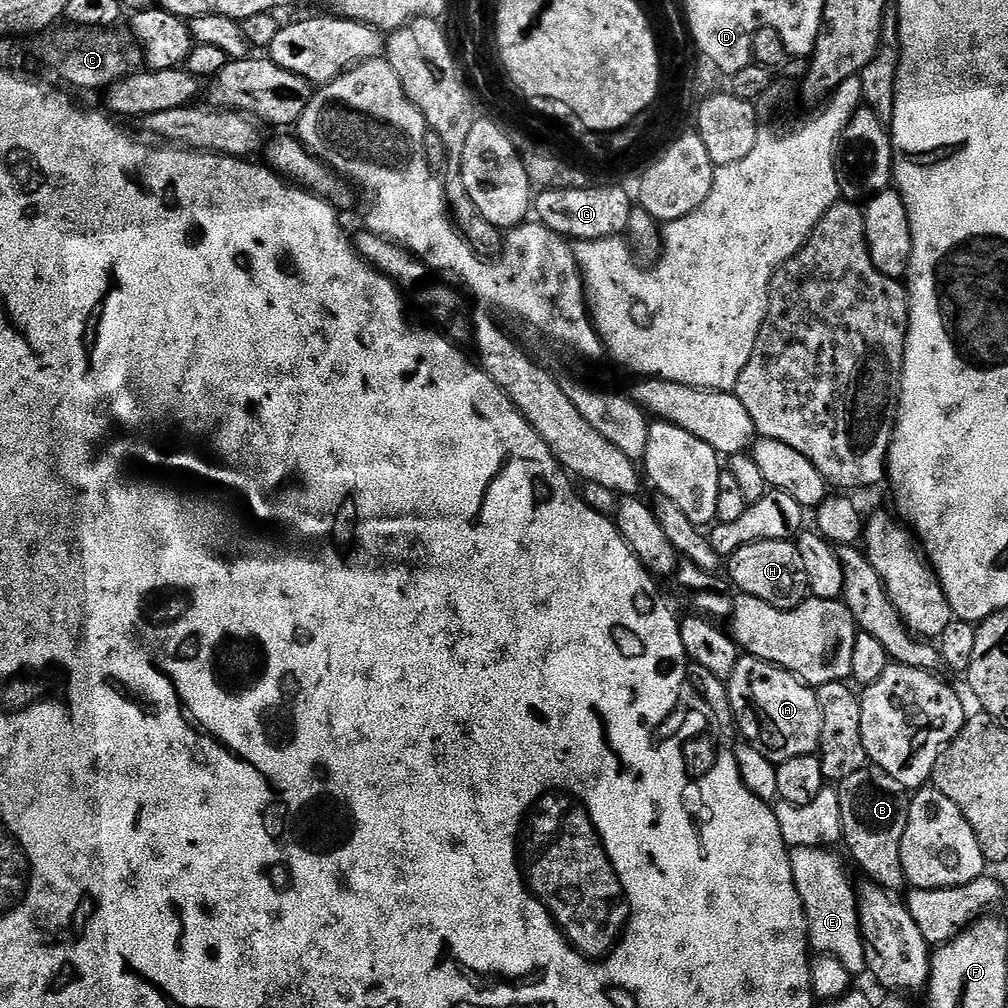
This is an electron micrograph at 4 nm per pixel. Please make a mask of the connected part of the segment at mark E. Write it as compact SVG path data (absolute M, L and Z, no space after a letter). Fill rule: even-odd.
M827 847L792 848L790 862L798 894L808 919L808 939L817 953L838 958L853 974L867 973L868 963L860 933L856 888L844 864Z

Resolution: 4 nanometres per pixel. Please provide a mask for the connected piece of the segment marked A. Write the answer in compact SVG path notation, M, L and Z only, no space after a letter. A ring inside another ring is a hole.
M741 655L738 666L726 678L730 702L744 727L743 739L755 741L774 762L813 755L822 738L822 710L815 691L805 684L795 672L788 672L756 656ZM756 728L760 733L756 736Z

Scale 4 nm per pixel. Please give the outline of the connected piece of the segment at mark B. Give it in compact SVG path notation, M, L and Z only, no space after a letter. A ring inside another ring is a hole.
M866 766L850 774L850 778L839 781L838 793L841 802L841 830L843 843L848 843L852 851L852 860L865 872L867 879L873 884L887 888L889 892L899 893L900 887L905 887L904 871L902 870L902 854L900 843L902 834L906 834L906 818L908 817L909 789L902 786L902 782L894 782L886 770L875 766Z

